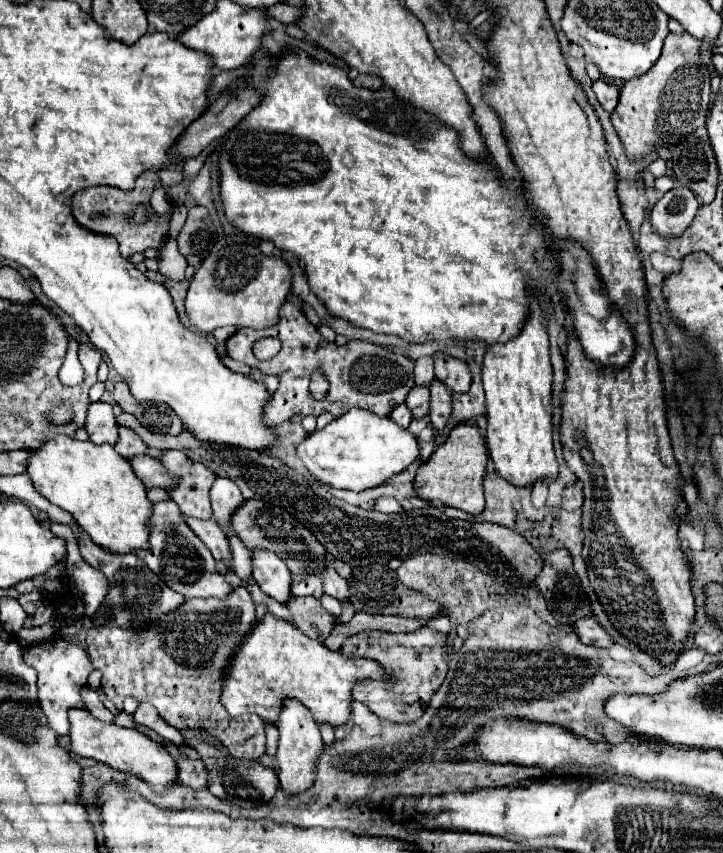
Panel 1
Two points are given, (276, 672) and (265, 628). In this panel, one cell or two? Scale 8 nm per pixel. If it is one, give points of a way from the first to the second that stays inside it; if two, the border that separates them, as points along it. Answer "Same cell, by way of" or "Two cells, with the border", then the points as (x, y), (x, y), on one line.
Same cell, by way of (270, 650)

